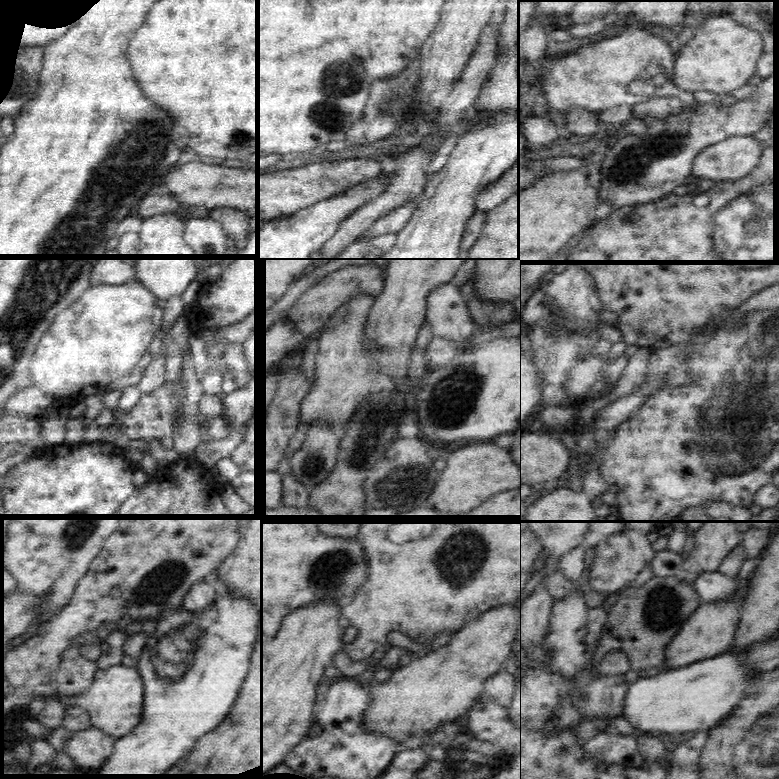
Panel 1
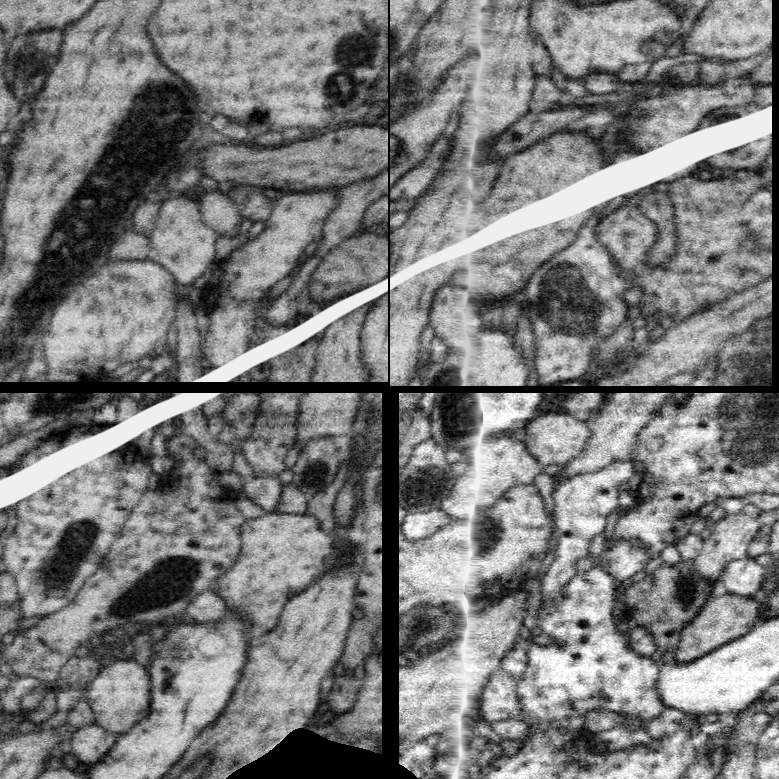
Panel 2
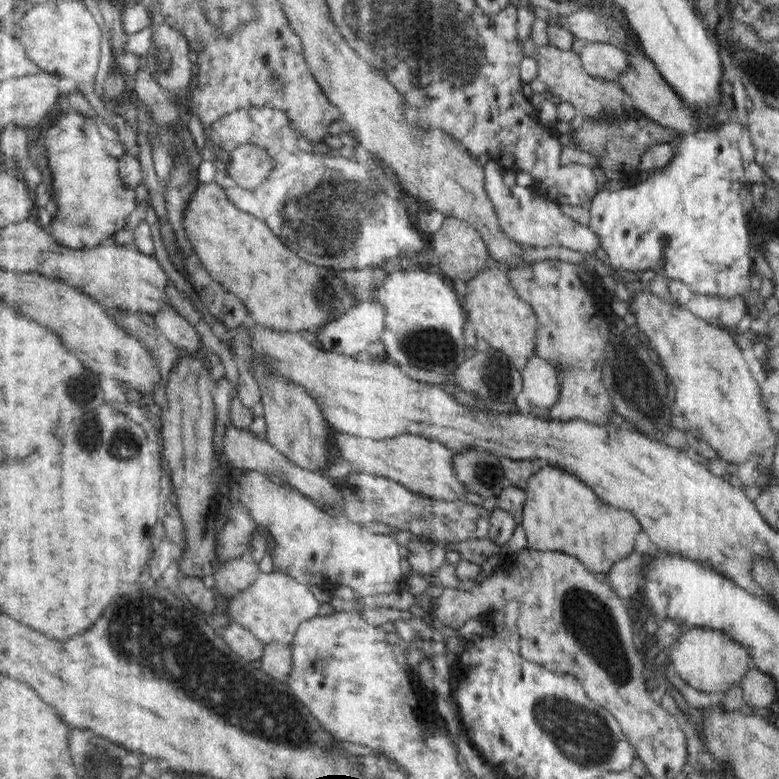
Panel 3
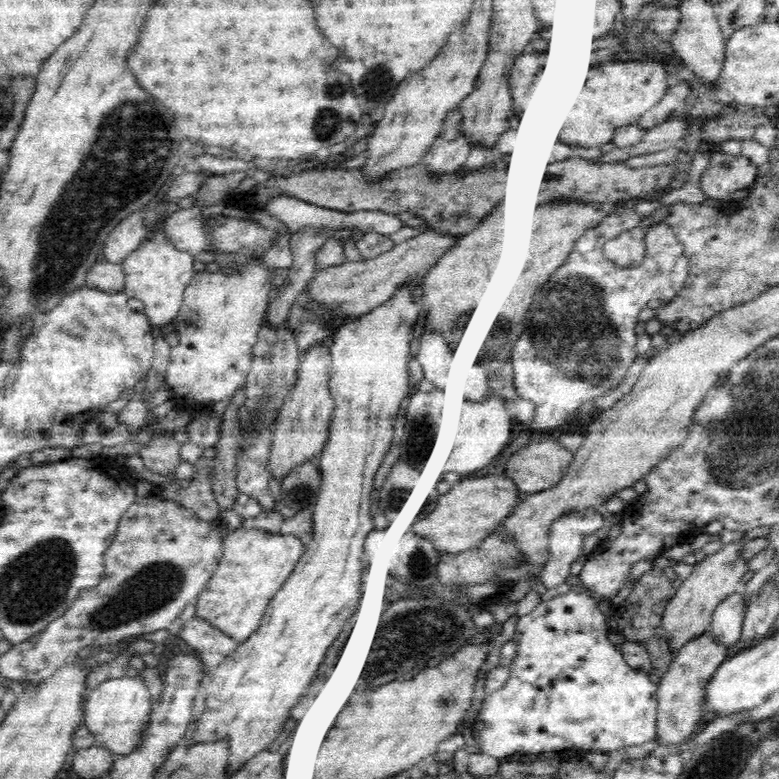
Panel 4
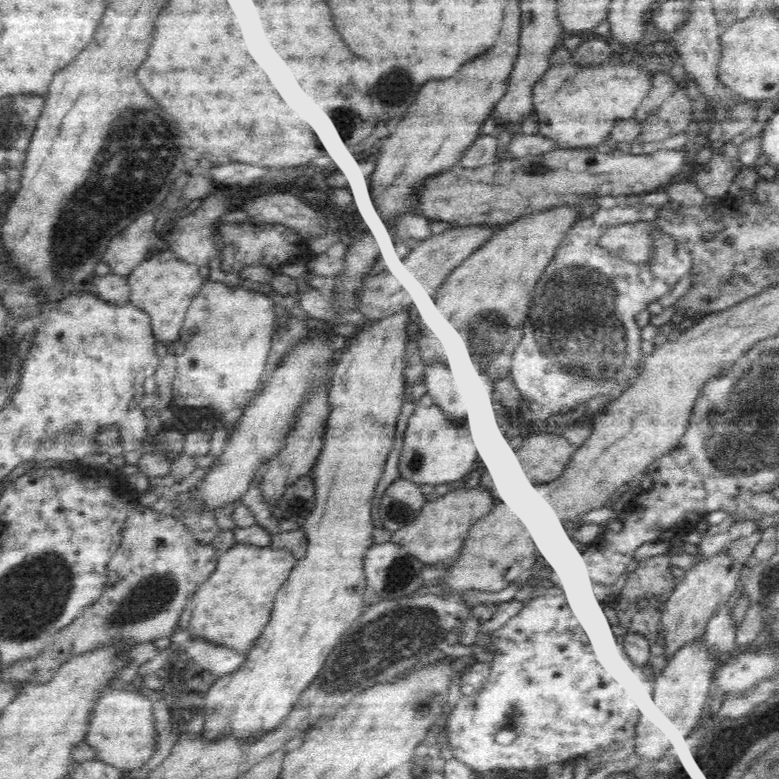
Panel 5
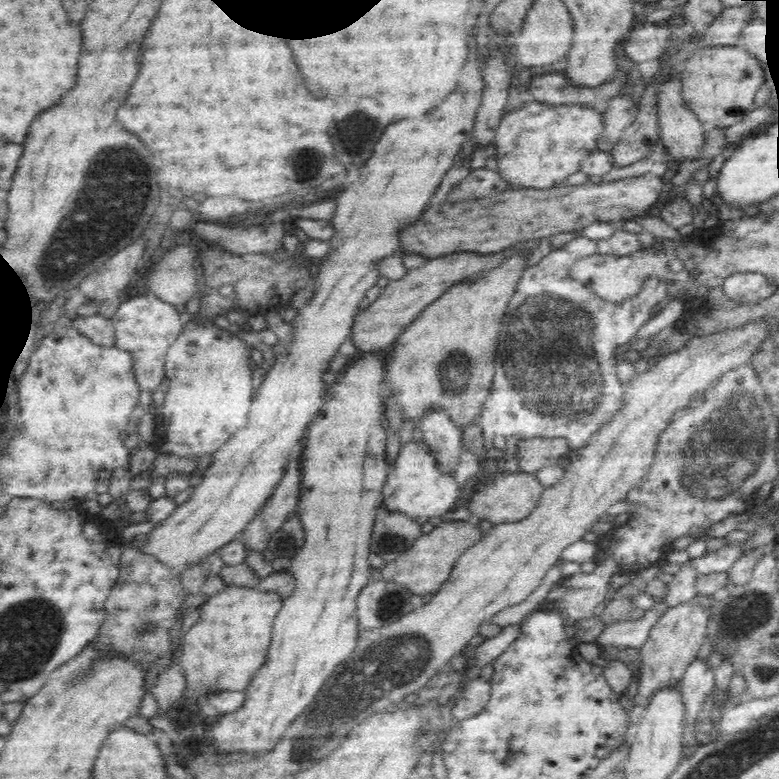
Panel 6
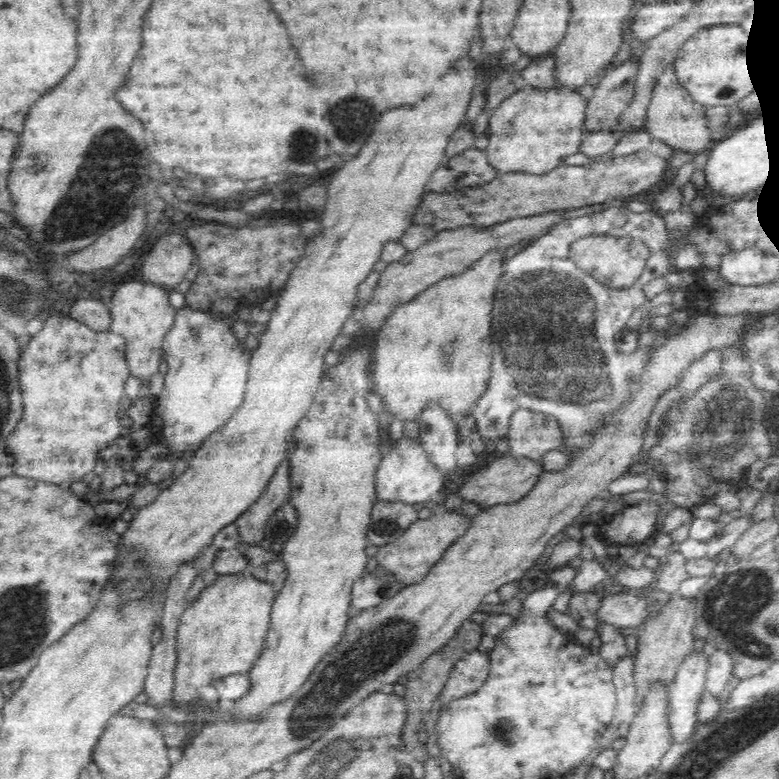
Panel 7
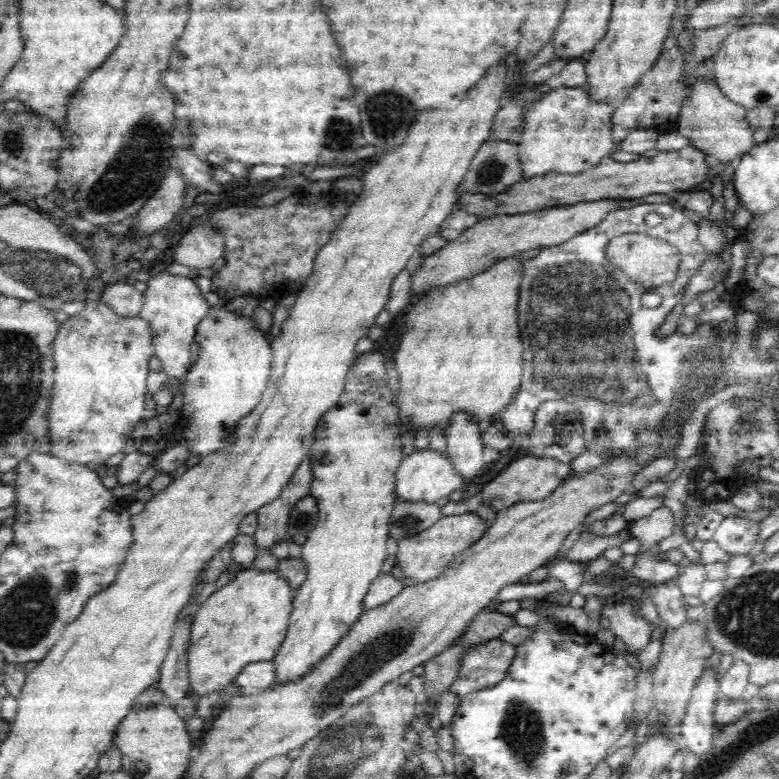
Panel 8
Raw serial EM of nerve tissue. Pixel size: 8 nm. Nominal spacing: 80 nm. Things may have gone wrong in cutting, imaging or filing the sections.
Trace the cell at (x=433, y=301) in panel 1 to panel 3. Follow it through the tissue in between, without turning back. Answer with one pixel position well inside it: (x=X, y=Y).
(x=360, y=327)

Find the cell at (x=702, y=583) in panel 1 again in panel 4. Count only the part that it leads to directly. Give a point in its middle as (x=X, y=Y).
(x=728, y=620)

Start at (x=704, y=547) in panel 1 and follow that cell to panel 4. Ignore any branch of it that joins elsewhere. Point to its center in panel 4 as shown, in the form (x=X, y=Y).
(x=716, y=578)

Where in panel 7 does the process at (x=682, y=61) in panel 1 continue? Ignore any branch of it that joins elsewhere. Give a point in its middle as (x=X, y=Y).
(x=719, y=67)

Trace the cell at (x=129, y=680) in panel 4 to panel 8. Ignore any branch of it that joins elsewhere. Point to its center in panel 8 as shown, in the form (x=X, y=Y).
(x=156, y=748)

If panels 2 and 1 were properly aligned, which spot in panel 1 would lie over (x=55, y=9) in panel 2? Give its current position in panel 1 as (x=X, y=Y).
(x=36, y=36)

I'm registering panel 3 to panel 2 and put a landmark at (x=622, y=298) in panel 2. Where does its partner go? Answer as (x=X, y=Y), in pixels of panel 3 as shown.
(x=317, y=168)

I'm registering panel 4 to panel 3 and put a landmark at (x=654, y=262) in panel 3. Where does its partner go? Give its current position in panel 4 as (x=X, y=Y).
(x=528, y=656)

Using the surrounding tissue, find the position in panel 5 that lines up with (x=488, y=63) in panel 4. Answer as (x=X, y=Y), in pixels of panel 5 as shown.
(x=514, y=66)

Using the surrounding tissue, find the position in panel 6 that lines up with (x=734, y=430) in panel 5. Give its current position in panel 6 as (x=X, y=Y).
(x=703, y=459)

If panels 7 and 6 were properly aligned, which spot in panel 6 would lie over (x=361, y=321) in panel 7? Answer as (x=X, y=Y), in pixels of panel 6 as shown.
(x=366, y=342)

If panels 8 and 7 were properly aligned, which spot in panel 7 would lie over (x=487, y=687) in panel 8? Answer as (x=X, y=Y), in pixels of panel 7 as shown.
(x=470, y=695)

